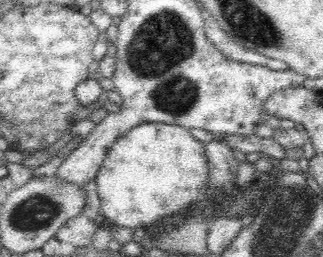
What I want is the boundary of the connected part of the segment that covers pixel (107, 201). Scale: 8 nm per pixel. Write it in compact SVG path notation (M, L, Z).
M158 122L135 126L110 147L94 180L102 199L101 217L109 224L144 230L158 221L181 215L188 208L192 210L194 204L198 206L202 200L208 199L210 163L207 160L205 144L183 126Z

